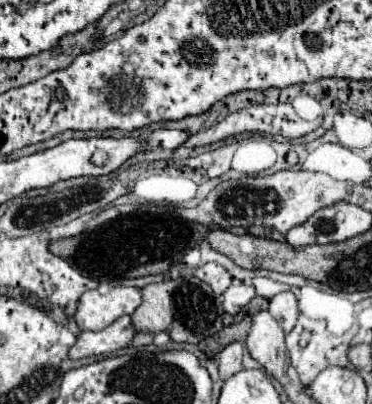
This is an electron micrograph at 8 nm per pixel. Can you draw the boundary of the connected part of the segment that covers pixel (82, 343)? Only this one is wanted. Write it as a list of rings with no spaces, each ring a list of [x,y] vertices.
[[[121,316],[111,326],[99,330],[99,332],[81,332],[77,336],[77,344],[69,350],[71,358],[87,358],[87,356],[99,356],[109,354],[115,350],[121,350],[129,346],[129,342],[135,338],[137,330],[133,328],[131,316]]]

